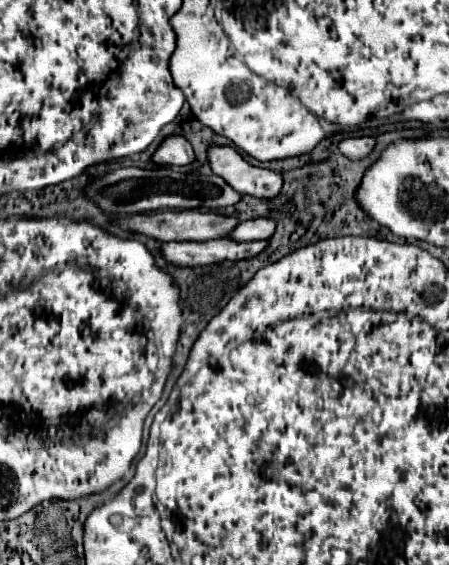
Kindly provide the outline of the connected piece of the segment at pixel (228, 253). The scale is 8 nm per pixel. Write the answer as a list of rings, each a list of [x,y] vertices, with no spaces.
[[[210,239],[210,241],[168,241],[160,243],[160,253],[166,261],[178,267],[210,265],[220,261],[240,261],[258,255],[266,249],[266,241],[238,243],[230,239]]]

